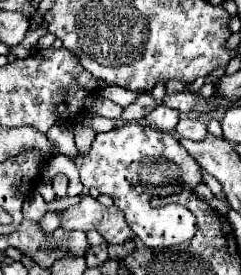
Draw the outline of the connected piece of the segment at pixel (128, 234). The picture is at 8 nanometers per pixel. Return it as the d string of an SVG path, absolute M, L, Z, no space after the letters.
M90 194L82 196L80 204L62 210L60 218L64 230L96 230L108 244L124 244L132 238L132 230L128 230L122 210L118 210L118 206L102 206Z

